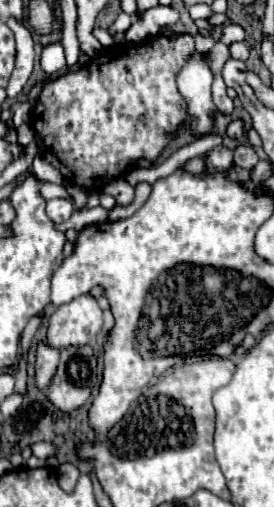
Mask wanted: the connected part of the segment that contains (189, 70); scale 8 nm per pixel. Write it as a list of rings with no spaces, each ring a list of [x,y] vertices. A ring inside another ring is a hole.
[[[194,52],[184,68],[178,72],[176,76],[180,94],[186,100],[188,106],[188,114],[192,118],[188,132],[192,132],[194,136],[204,136],[208,132],[214,130],[214,112],[216,106],[212,102],[212,82],[214,82],[214,74],[206,62],[206,56],[200,52]]]

